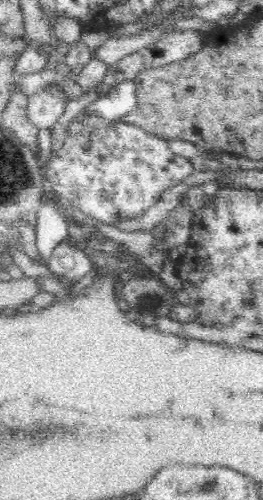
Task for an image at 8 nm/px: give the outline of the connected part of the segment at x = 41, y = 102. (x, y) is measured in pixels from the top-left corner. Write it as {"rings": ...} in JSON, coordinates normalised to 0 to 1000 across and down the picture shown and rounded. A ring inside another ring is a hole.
{"rings":[[[171,172],[110,192],[103,232],[144,256],[194,256],[224,242],[262,202],[232,172]]]}

